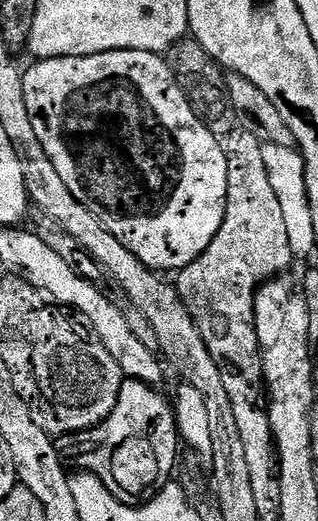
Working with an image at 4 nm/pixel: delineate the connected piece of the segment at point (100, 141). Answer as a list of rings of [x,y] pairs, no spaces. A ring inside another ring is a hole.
[[[103,51],[93,55],[67,55],[57,59],[41,59],[31,64],[29,71],[23,72],[24,100],[26,110],[30,113],[30,122],[34,125],[34,134],[42,141],[42,149],[46,149],[46,157],[50,157],[50,165],[58,169],[58,177],[66,184],[66,189],[117,239],[138,261],[145,263],[157,273],[179,273],[186,265],[190,265],[214,241],[218,229],[222,229],[222,221],[226,213],[226,157],[221,140],[210,133],[210,129],[201,123],[199,117],[192,112],[188,98],[176,83],[167,62],[155,51]]]

